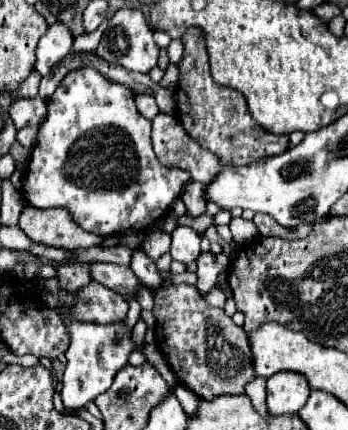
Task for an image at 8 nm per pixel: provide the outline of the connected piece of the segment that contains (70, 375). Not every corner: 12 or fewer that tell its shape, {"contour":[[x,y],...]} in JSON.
{"contour":[[46,290],[70,330],[62,402],[84,408],[136,350],[124,324],[76,322],[74,294]]}

